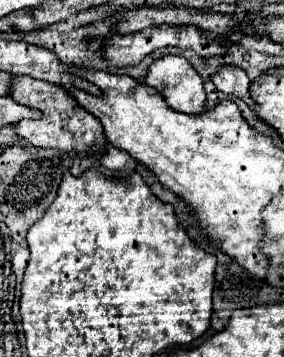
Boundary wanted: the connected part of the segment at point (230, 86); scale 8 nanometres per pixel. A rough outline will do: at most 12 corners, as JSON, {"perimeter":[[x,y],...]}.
{"perimeter":[[233,65],[213,77],[217,91],[243,99],[247,105],[249,77]]}

